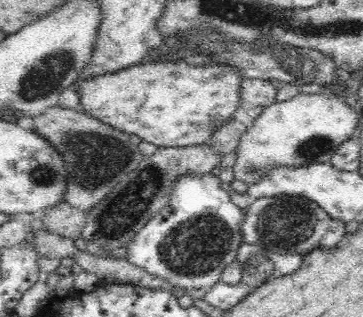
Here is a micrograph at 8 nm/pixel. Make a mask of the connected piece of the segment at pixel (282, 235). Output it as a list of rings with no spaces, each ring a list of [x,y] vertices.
[[[278,194],[271,198],[253,199],[244,213],[241,223],[243,242],[258,244],[265,251],[279,253],[304,255],[310,252],[318,247],[332,221],[317,203],[298,195]]]

